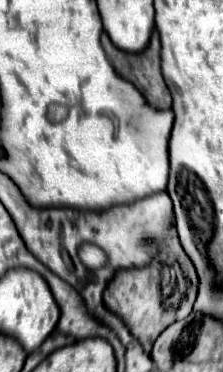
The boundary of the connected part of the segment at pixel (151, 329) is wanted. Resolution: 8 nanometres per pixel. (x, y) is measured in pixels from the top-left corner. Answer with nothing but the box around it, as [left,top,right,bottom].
[104,236,198,352]

